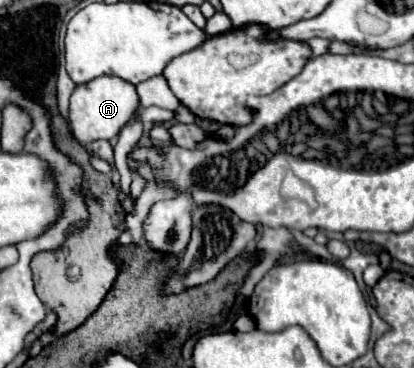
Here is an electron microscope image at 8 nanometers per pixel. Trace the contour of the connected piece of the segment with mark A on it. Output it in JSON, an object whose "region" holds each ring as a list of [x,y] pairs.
{"region":[[[98,77],[90,83],[78,85],[70,97],[72,135],[82,145],[88,145],[96,139],[112,139],[136,115],[138,107],[140,107],[140,97],[136,93],[136,87],[120,77]]]}

